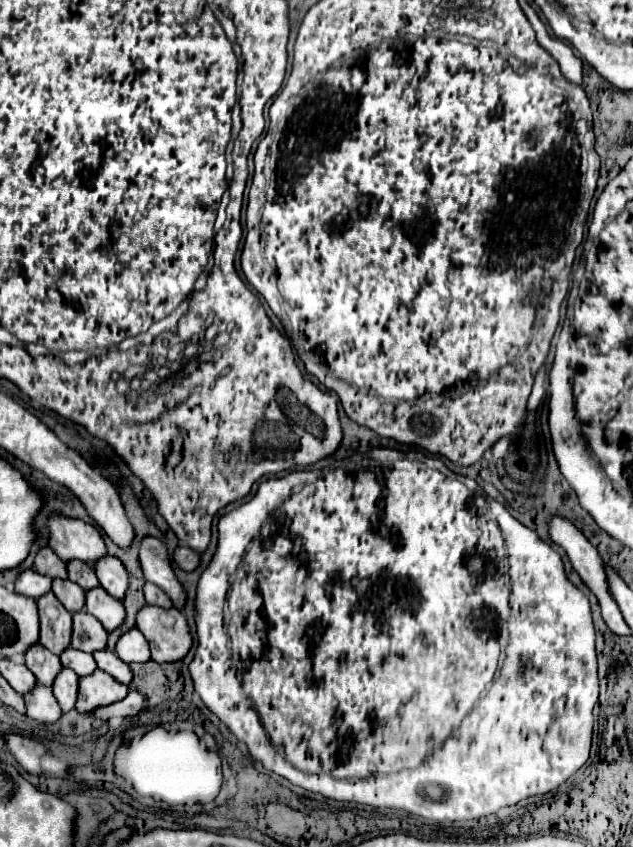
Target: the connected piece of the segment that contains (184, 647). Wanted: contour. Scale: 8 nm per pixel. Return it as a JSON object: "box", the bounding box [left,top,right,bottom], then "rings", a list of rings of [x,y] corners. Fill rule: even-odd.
{"box":[135,604,193,662],"rings":[[[145,604],[139,608],[135,624],[149,642],[151,658],[155,662],[181,660],[193,644],[187,620],[177,608],[165,610]]]}

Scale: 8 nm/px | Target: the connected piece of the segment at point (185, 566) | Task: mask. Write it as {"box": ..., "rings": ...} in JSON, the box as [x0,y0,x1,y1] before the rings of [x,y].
{"box":[173,546,199,570],"rings":[[[177,546],[175,552],[173,552],[173,560],[177,562],[177,566],[181,570],[195,570],[199,566],[199,554],[191,548],[185,548],[185,546]]]}

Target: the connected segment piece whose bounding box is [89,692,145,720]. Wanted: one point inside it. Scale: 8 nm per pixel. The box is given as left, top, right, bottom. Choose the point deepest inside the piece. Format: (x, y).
(133, 704)

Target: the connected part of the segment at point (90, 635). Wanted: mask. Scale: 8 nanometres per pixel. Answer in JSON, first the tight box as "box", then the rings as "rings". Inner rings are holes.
{"box":[71,610,107,652],"rings":[[[85,610],[75,612],[71,646],[83,652],[95,652],[95,650],[103,650],[105,644],[107,644],[107,632],[103,630],[101,622],[97,622],[97,618],[93,618]]]}

